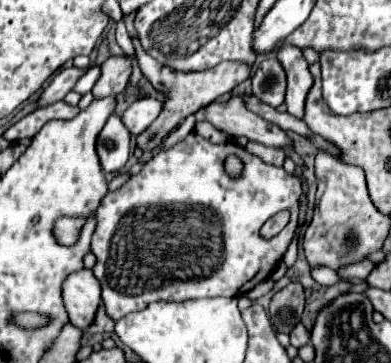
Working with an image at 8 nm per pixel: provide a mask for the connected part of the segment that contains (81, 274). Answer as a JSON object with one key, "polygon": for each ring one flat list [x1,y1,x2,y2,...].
{"polygon":[[80,268,72,272,62,284,62,300,70,322,80,330,88,328,102,302,100,284,92,270]]}

